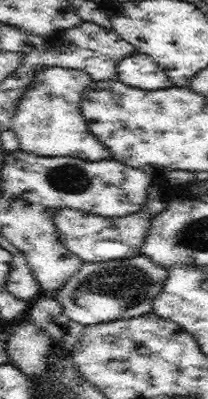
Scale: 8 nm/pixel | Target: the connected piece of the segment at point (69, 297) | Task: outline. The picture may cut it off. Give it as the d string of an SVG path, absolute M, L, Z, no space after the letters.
M145 253L132 259L85 262L83 265L83 270L59 291L57 297L64 304L68 317L85 326L139 318L155 312L156 299L163 294L171 275L163 264L156 263Z

